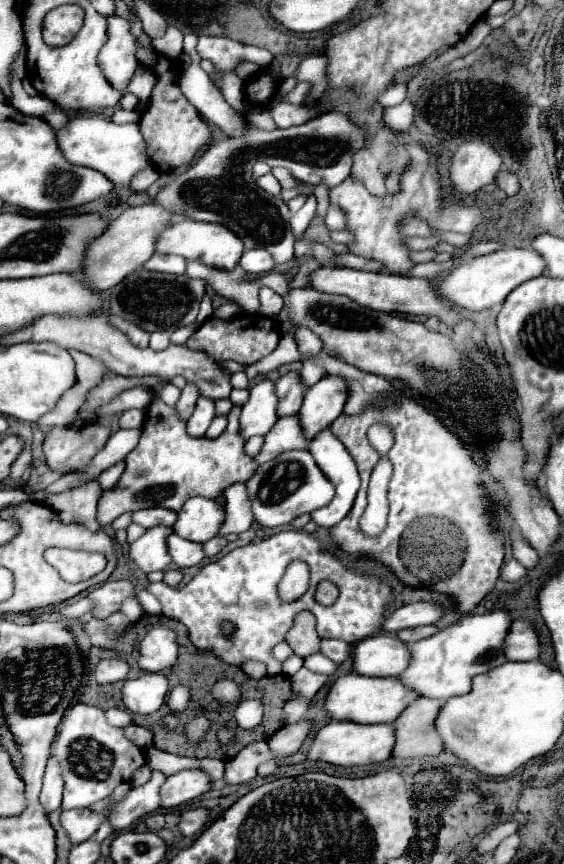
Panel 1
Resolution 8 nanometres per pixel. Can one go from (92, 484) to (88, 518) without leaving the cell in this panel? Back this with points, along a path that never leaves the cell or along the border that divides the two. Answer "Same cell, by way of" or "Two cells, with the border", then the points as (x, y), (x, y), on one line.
Same cell, by way of (92, 501)

